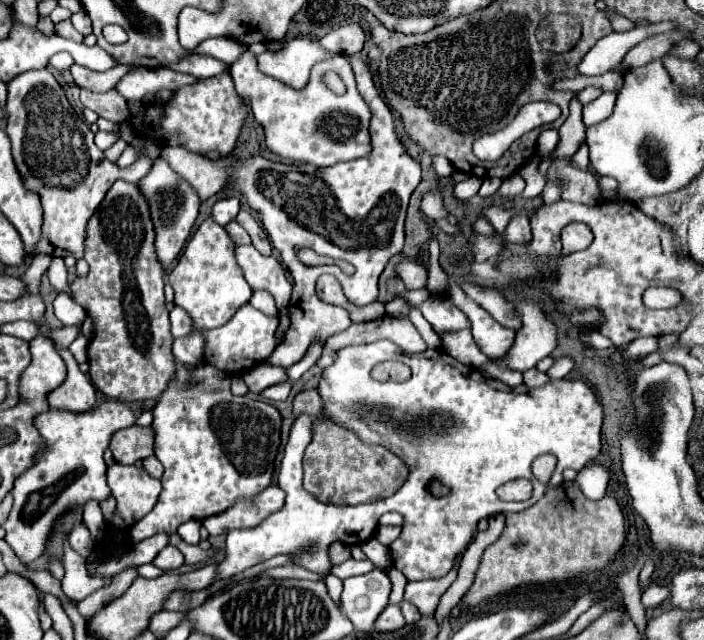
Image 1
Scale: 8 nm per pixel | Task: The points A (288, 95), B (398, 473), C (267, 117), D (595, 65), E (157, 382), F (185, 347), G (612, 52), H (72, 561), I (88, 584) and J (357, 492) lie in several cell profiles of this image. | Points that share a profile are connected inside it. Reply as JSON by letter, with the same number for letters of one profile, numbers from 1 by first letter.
{"A":1,"B":2,"C":1,"D":3,"E":4,"F":5,"G":3,"H":6,"I":6,"J":2}

